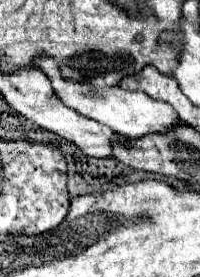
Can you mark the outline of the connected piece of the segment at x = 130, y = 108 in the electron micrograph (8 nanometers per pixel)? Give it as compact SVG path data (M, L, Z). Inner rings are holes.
M37 57L35 63L53 83L53 89L57 93L57 97L69 107L75 109L77 113L81 113L83 117L89 117L97 123L103 123L111 129L115 129L117 133L129 137L129 139L141 139L149 133L165 133L169 129L173 129L175 125L179 125L179 117L175 113L175 109L163 101L151 99L149 95L141 93L141 91L127 91L121 87L91 87L89 83L75 83L75 81L67 81L61 77L59 69L57 69L57 61L53 57Z

